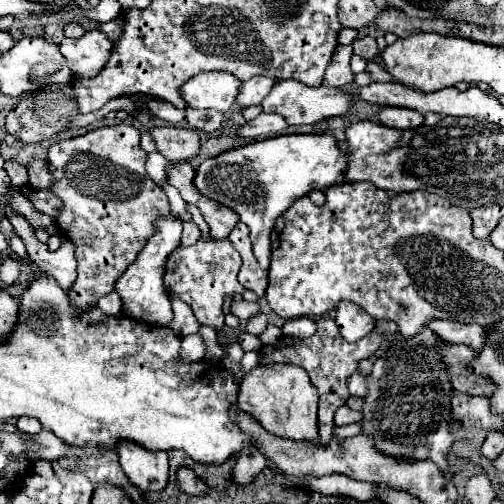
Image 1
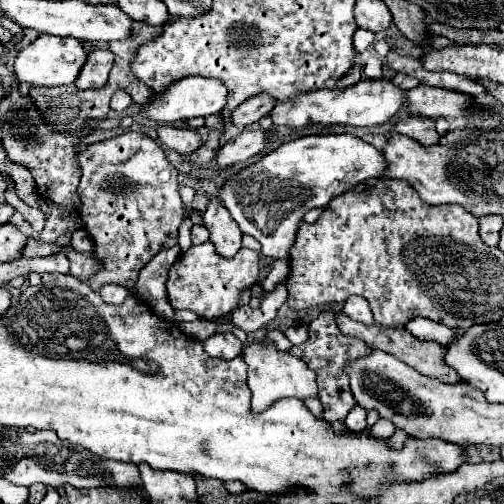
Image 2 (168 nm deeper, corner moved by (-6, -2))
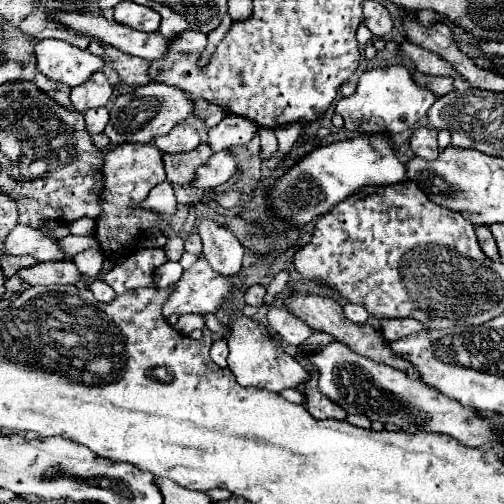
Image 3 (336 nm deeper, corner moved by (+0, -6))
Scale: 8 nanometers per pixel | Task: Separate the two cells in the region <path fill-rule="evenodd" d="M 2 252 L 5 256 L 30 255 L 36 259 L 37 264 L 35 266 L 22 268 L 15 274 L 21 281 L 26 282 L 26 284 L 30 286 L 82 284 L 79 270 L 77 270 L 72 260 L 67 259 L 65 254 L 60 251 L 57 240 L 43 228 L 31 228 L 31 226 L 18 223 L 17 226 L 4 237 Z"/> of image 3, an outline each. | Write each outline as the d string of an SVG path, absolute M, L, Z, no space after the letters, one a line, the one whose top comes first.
M19 223L4 237L2 252L5 256L30 255L37 262L66 258L60 251L57 240L43 228L31 228Z
M65 258L58 261L37 262L35 266L20 269L15 276L30 286L81 285L80 274L72 260Z

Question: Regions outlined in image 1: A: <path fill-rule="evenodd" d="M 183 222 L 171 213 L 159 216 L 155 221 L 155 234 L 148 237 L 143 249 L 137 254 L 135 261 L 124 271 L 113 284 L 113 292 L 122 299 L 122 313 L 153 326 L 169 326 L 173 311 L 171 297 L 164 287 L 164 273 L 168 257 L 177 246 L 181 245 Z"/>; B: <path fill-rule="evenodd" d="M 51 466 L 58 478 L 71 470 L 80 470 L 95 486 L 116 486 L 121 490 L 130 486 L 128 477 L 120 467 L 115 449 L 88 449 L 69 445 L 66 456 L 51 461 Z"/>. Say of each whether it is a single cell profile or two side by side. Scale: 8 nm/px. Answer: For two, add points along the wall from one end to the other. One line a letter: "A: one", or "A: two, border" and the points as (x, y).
A: one
B: one

